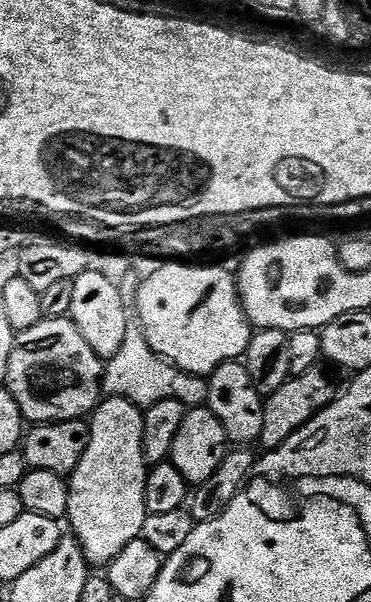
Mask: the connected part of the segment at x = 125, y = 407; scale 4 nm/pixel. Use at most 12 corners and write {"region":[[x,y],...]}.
{"region":[[106,397],[66,519],[106,569],[147,516],[143,408]]}

